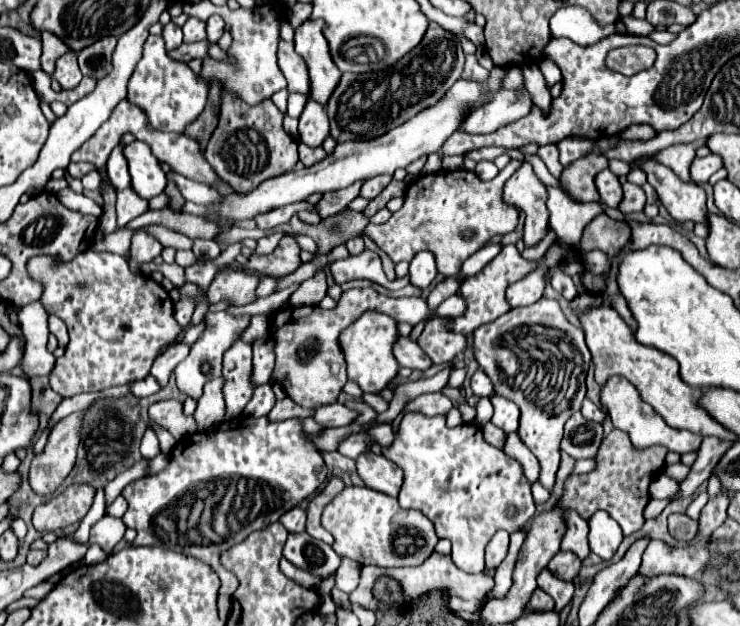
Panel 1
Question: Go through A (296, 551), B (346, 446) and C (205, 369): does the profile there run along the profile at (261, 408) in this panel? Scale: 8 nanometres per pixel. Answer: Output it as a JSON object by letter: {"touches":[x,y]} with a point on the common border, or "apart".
{"A":"apart","B":"apart","C":"apart"}

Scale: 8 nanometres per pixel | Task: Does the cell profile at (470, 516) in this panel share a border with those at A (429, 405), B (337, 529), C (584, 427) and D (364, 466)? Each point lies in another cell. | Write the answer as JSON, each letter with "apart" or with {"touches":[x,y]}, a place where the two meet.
{"A":{"touches":[425,414]},"B":{"touches":[421,513]},"C":"apart","D":{"touches":[399,467]}}

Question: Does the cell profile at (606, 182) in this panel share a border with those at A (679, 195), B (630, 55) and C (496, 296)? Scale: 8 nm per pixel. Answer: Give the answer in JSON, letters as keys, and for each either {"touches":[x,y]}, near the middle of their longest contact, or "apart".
{"A":"apart","B":"apart","C":"apart"}

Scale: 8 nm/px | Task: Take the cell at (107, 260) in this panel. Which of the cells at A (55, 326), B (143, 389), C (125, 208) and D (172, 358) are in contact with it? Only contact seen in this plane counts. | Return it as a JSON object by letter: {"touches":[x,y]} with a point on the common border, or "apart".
{"A":{"touches":[65,325]},"B":{"touches":[141,379]},"C":"apart","D":{"touches":[152,364]}}

